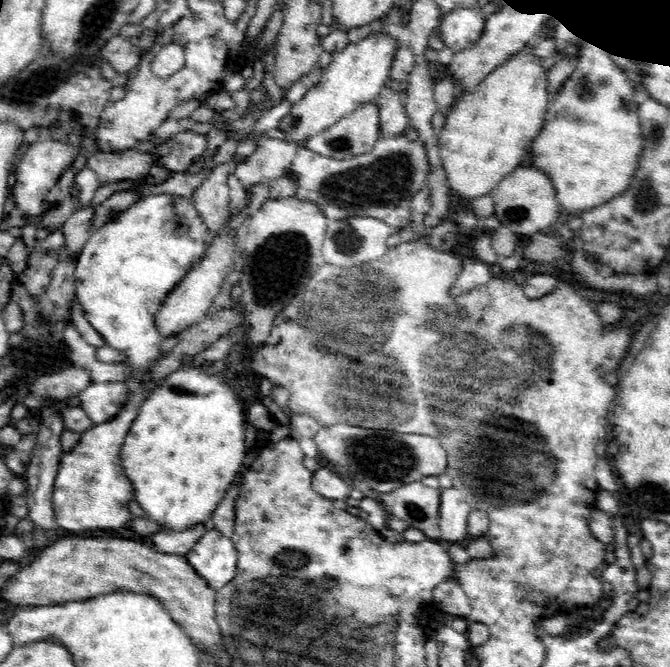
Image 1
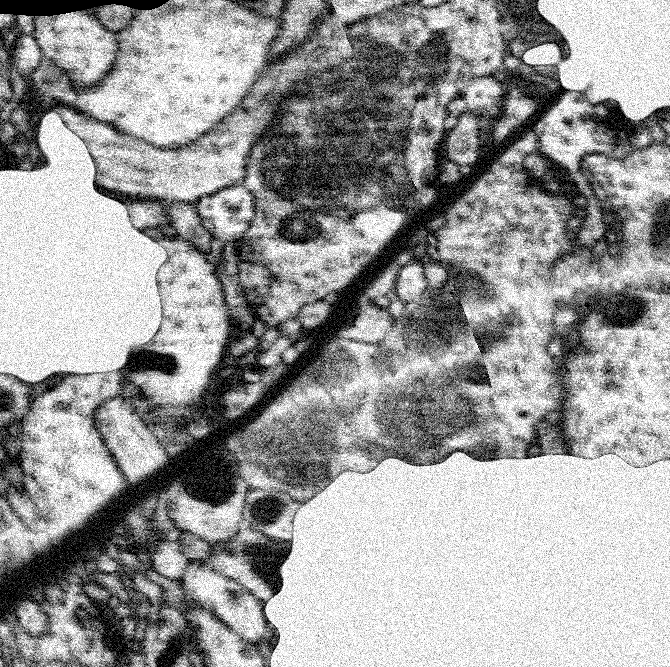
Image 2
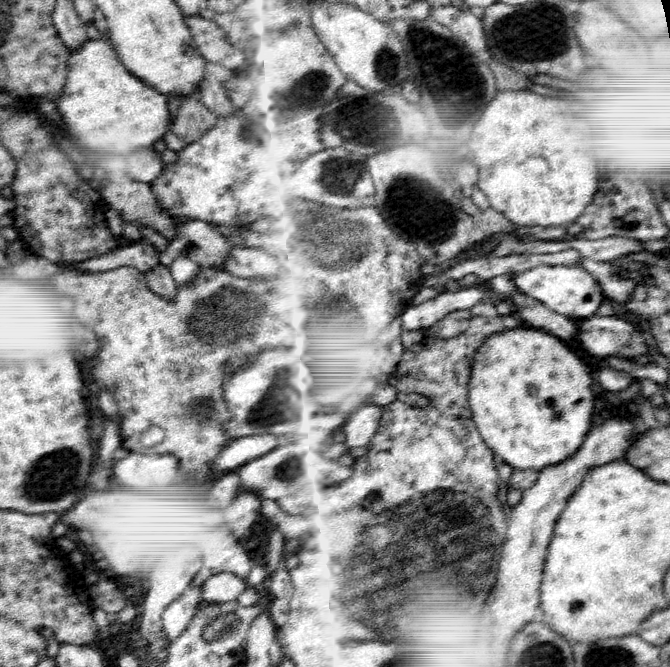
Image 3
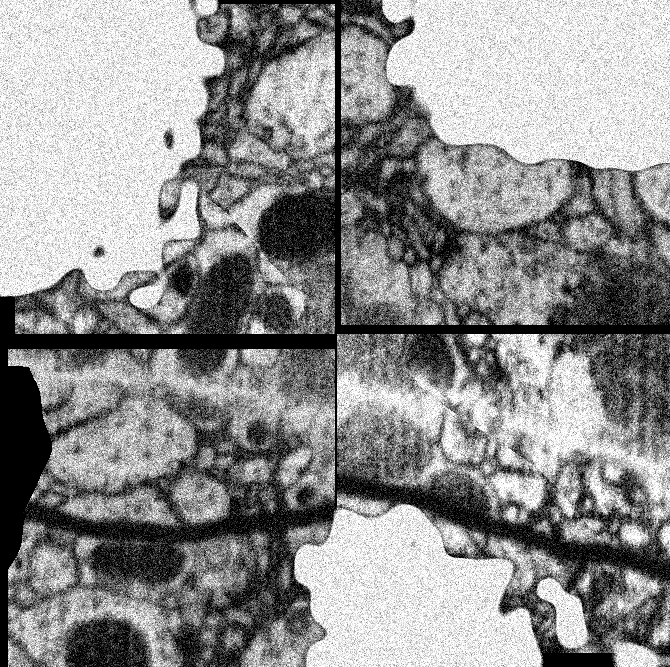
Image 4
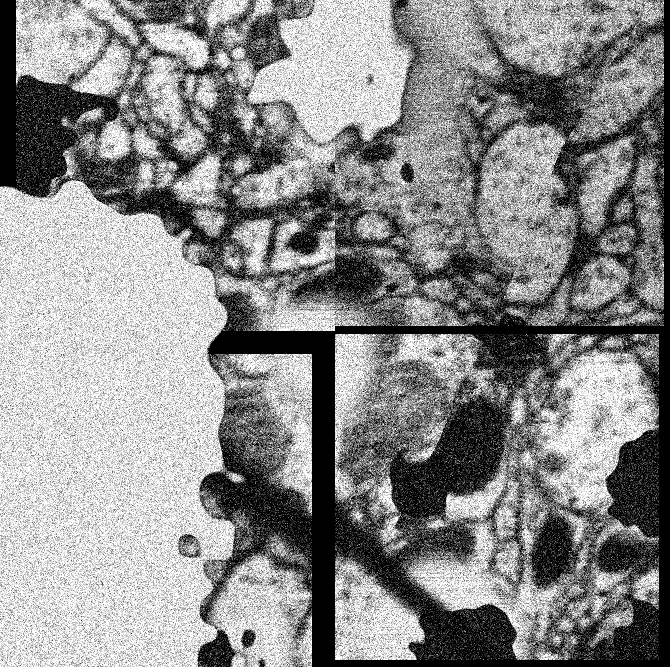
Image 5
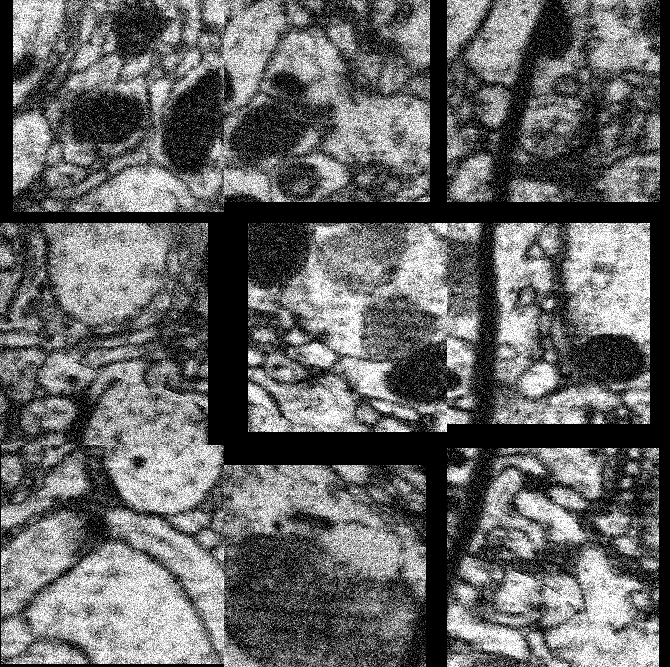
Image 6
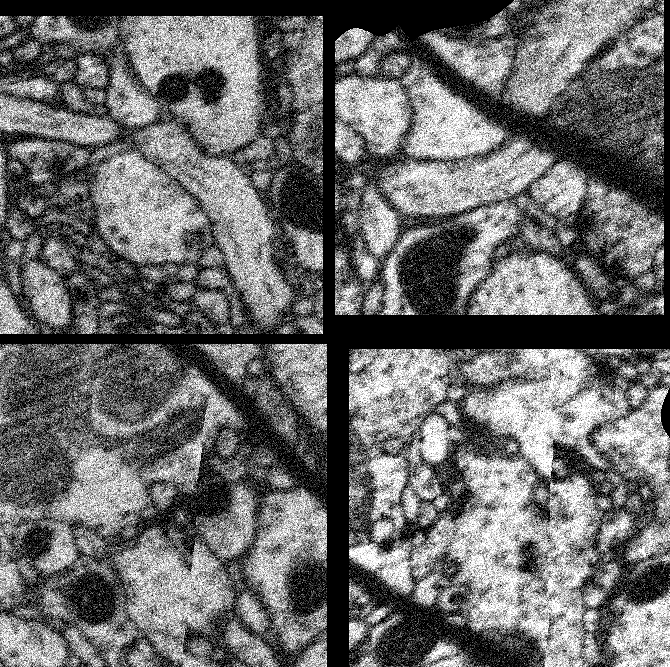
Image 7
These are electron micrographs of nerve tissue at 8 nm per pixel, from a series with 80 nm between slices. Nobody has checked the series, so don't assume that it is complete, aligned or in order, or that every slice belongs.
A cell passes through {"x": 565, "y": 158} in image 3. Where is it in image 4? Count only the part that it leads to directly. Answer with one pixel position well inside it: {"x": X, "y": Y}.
{"x": 305, "y": 101}

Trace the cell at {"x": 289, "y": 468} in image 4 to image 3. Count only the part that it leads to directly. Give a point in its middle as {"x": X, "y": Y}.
{"x": 252, "y": 262}

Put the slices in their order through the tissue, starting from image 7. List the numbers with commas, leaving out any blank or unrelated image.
7, 2, 1, 4, 5, 6, 3

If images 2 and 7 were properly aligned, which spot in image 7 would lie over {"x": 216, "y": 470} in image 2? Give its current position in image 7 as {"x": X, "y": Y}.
{"x": 307, "y": 191}

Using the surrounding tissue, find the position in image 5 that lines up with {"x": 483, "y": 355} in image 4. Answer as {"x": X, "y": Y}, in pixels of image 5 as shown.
{"x": 347, "y": 221}

